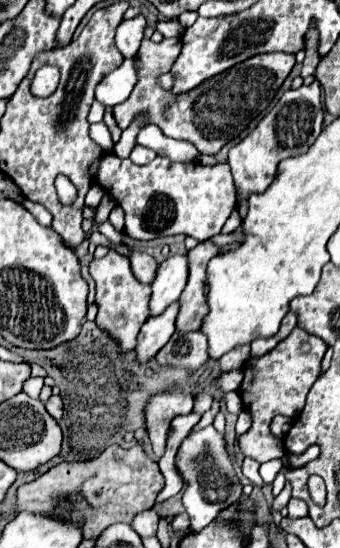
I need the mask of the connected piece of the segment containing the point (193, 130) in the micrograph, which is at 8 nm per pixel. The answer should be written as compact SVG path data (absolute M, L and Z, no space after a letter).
M147 38L141 42L141 48L135 56L139 82L131 92L129 100L113 108L113 118L119 124L119 128L125 130L141 114L145 116L145 124L159 126L161 132L169 138L191 142L201 154L217 154L229 140L229 128L231 128L231 138L239 136L247 128L247 124L269 106L275 92L289 76L291 68L295 66L295 56L291 54L283 52L259 54L217 74L215 78L201 82L197 88L181 96L171 96L171 92L163 90L157 84L157 78L171 70L173 62L179 56L179 50L181 50L181 40L177 38L165 38L159 44Z

